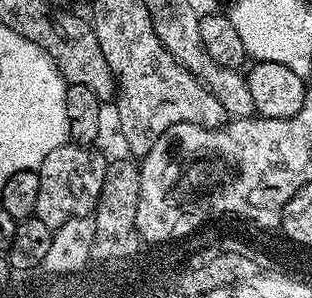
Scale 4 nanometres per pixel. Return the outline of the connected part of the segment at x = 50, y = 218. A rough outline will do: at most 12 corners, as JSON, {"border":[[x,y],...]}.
{"border":[[67,144],[37,172],[50,230],[98,204],[108,158]]}

